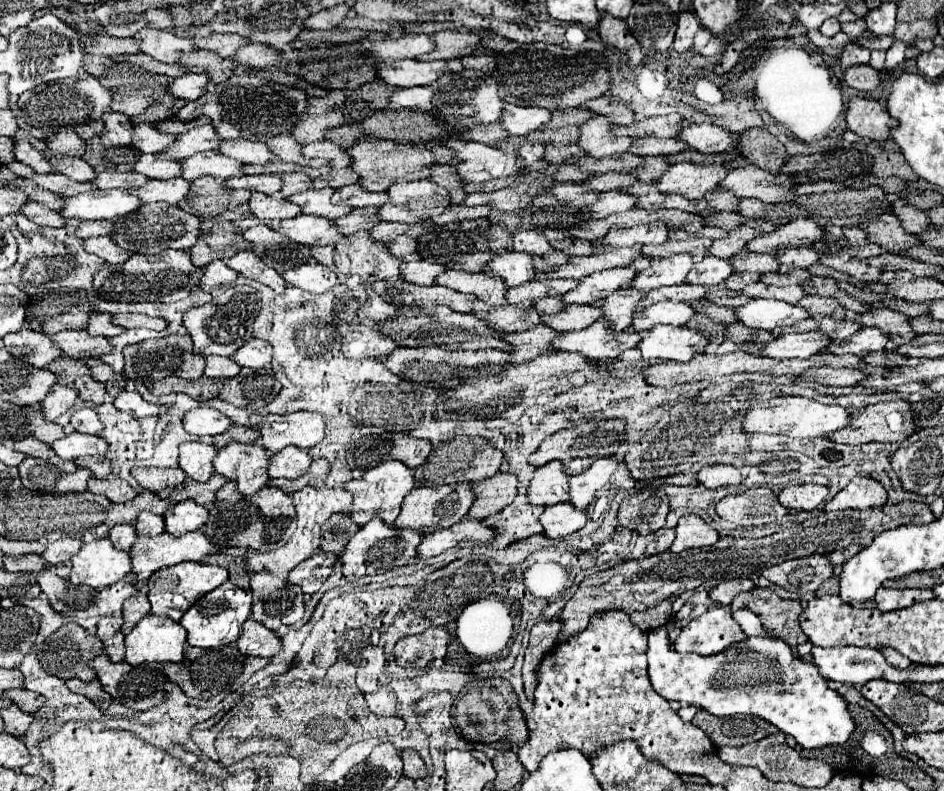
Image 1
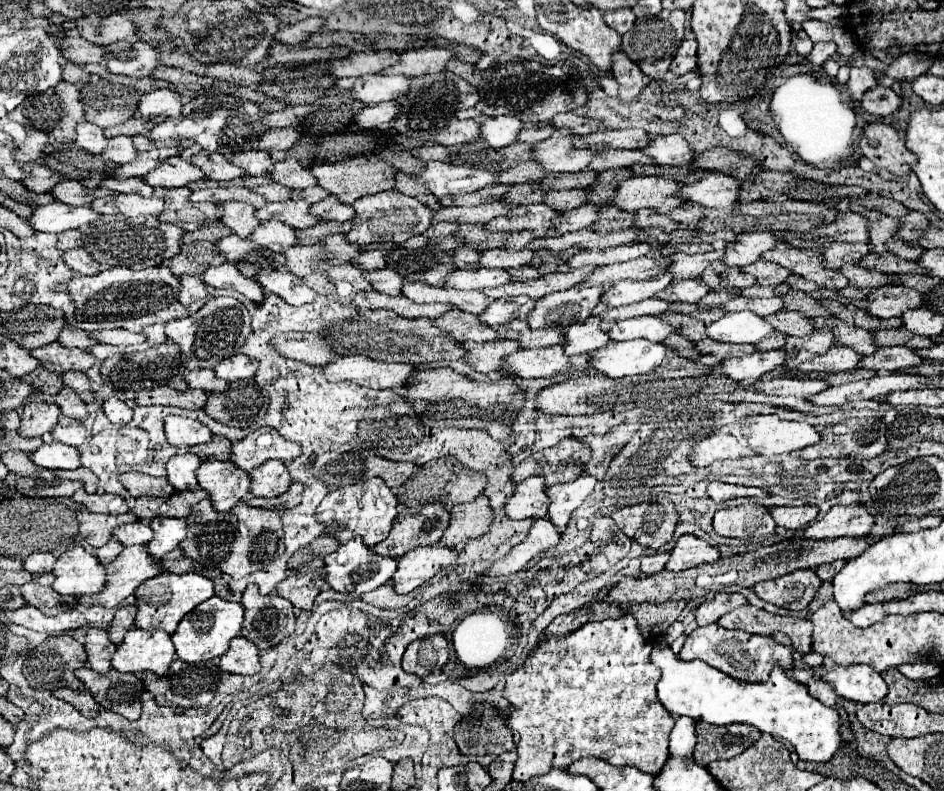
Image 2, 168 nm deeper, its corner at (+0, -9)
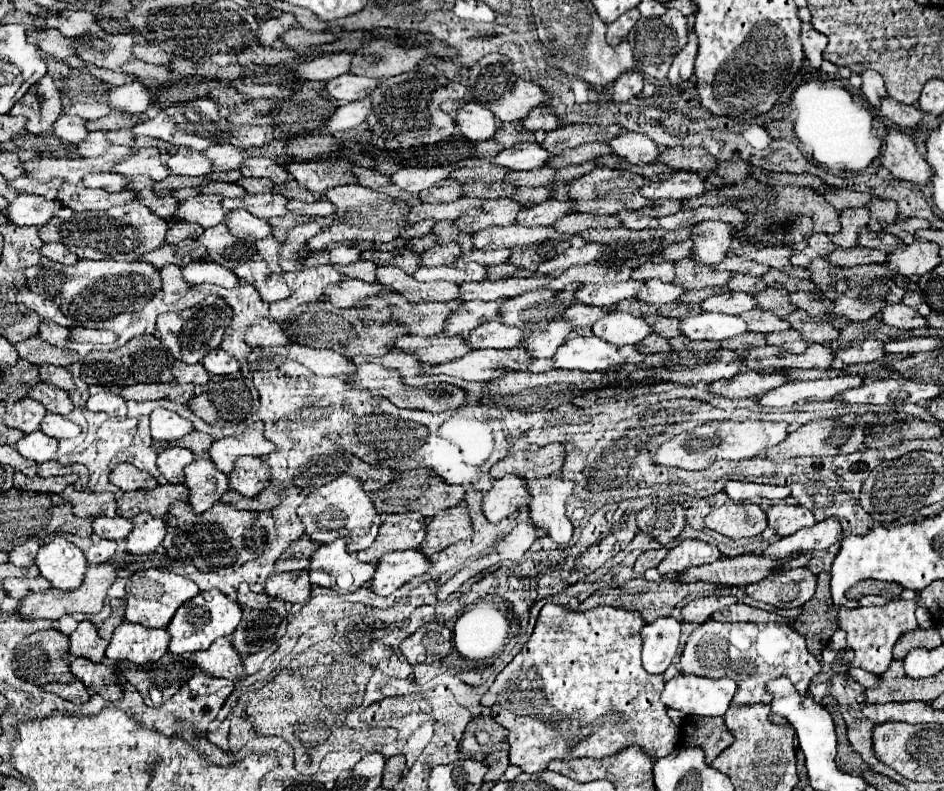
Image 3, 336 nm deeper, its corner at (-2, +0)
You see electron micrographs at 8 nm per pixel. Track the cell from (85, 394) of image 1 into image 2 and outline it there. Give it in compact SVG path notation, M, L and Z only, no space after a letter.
M68 386L62 388L62 392L58 392L54 396L54 402L62 408L62 414L68 418L76 418L76 420L84 420L88 418L88 406L80 400L78 394L74 394L74 390L70 390Z

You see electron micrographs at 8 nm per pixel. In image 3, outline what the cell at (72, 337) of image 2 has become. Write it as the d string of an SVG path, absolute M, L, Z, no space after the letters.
M42 323L42 327L38 329L38 337L50 345L58 345L62 347L68 341L70 331L66 327L54 325L54 323Z

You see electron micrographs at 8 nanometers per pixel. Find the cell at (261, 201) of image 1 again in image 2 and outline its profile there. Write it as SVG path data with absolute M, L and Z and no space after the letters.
M224 202L222 204L222 222L230 226L240 238L248 238L254 232L254 226L260 226L260 220L254 218L254 206L248 202Z

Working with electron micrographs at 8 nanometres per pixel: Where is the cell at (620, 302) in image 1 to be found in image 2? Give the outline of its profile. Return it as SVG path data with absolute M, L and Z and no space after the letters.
M590 316L582 322L574 322L564 328L566 334L566 354L582 354L582 352L594 352L598 346L606 346L610 334L602 330L602 318Z

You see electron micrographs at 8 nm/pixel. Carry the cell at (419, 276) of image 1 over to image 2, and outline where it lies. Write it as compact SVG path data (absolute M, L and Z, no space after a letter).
M382 268L382 270L376 270L376 272L368 272L366 278L370 280L372 288L378 290L378 292L384 292L384 294L390 294L390 296L402 294L402 282L404 282L404 278L396 270Z

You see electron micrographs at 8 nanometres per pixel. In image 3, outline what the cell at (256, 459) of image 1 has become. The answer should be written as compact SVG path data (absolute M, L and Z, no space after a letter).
M194 459L184 467L184 485L188 489L186 503L196 513L210 509L228 489L228 477L220 473L210 459Z

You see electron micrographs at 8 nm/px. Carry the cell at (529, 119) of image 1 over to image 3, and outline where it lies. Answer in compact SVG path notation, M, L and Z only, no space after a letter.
M464 103L452 113L452 119L468 141L488 141L496 133L496 117L478 103Z

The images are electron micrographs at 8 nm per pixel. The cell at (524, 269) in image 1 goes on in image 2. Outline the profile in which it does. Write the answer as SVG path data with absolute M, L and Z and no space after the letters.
M474 268L474 270L454 270L446 278L446 288L458 290L484 290L510 284L512 276L502 268Z

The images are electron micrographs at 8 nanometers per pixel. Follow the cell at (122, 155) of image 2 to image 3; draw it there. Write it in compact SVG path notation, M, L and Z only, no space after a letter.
M94 131L88 133L88 137L84 141L80 141L80 145L76 145L76 151L80 157L96 157L106 153L110 147L110 143L106 141L106 133L104 131Z

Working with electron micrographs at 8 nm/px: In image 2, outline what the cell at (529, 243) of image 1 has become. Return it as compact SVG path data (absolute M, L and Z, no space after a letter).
M494 248L486 250L480 258L478 266L486 268L520 268L524 264L530 264L534 258L534 252L524 248L524 250L508 250L508 248Z

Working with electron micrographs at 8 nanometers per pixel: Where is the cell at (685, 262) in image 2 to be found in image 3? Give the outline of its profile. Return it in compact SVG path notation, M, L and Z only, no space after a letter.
M662 261L662 263L644 263L632 271L632 279L646 281L646 279L660 279L664 283L670 283L674 279L674 263Z

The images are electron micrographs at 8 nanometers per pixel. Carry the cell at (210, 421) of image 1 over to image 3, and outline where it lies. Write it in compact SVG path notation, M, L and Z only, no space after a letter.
M154 409L150 413L150 435L154 441L176 441L192 431L192 423L168 409Z

